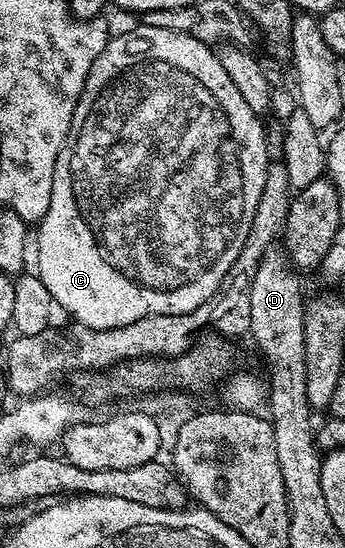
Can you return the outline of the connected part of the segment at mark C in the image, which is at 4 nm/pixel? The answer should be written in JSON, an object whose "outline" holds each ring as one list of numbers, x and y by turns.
{"outline":[[136,24,132,30,127,30,124,34,116,33,105,44,105,52,101,52,101,56,97,56,97,60,93,60,93,68,89,68,85,88,81,92,81,96,77,100,77,108,73,112,69,136,57,156,57,168,53,170,53,192,49,200,49,208,45,212,42,222,37,226,37,230,39,230,38,278,52,294,54,305,60,311,63,309,65,313,72,314,70,317,74,321,80,322,82,326,98,330,121,328,127,322,141,320,150,314,188,314,193,312,193,308,205,304,205,300,209,300,219,291,219,285,225,272,229,272,233,260,237,260,237,252,241,252,241,244,245,244,245,236,249,236,249,224,253,224,253,212,257,212,257,200,261,200,261,192,265,188,265,172,268,161,266,131,260,115,255,114,253,108,249,108,249,104,245,104,245,96,241,96,241,92,237,92,237,84,233,84,233,80,229,80,229,72,225,72,225,68,219,62,218,53,208,43,198,42,193,36,181,32,169,32,169,28,153,28,142,24]]}

